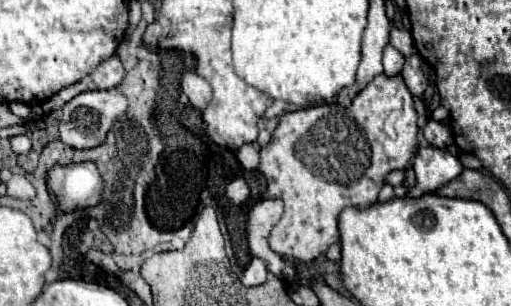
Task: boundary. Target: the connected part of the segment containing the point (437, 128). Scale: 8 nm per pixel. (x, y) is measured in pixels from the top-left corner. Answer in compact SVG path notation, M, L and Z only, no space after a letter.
M429 121L423 129L423 135L425 139L429 141L429 145L434 145L436 147L447 147L453 143L453 135L445 125L437 123L437 121Z

